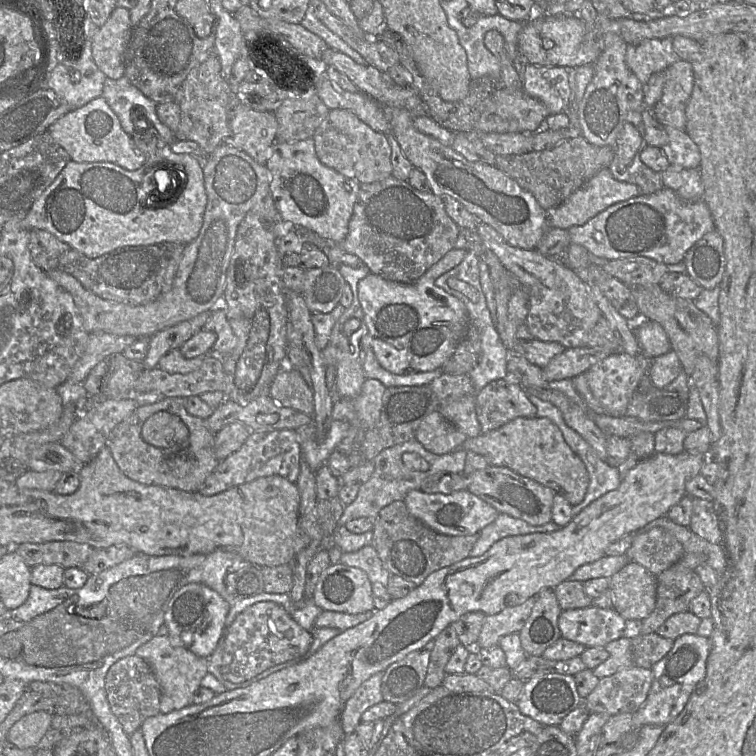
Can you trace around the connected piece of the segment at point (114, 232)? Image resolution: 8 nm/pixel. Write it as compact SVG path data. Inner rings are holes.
M132 114L131 116L132 122L136 129L136 132L133 135L131 135L132 140L135 146L144 153L146 158L145 163L139 169L129 171L109 162L79 163L70 160L62 169L62 171L58 174L55 180L34 201L32 207L30 208L26 216L22 219L22 227L29 231L33 229L45 230L54 235L60 241L68 244L70 248L77 250L78 252L87 256L88 258L97 258L99 256L107 254L108 252L125 247L147 246L161 242L174 242L180 244L189 244L190 242L192 242L199 235L203 221L203 214L207 204L207 195L204 187L204 179L202 171L202 159L191 156L189 154L174 153L171 150L170 145L167 144L160 137L156 129L149 122L149 120L144 115L140 115L140 117L141 118L138 118L138 116L135 114ZM175 171L180 171L181 173L185 174L185 180L183 181L183 183L181 184L181 182L179 181L179 186L177 186L177 189L173 193L171 192L166 197L152 196L153 192L151 193L151 188L153 187L153 184L154 187L157 187L157 193L162 193L165 189L169 188L170 177L173 177L174 175L176 180L179 180L178 175L176 174Z

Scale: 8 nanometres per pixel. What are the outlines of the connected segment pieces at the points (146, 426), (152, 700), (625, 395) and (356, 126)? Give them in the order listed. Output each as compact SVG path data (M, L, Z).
M166 411L151 415L142 425L141 437L154 447L164 448L175 442L186 443L188 429L181 419Z
M135 654L118 660L108 669L105 691L112 712L128 736L139 729L145 719L160 713L160 683L149 663Z
M617 351L592 365L586 372L586 378L591 393L606 413L613 417L626 415L627 407L637 391L640 381L648 375L651 359L640 353L631 356L623 351Z
M330 110L312 138L322 164L360 184L380 181L392 175L391 147L386 134L374 131L350 110Z

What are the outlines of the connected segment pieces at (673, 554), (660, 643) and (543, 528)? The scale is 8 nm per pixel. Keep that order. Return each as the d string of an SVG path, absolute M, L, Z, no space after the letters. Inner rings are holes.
M661 527L635 534L627 552L630 553L628 559L644 566L655 576L677 563L685 553L683 544Z
M657 632L640 634L631 639L633 663L638 667L651 668L673 647L674 640L660 636Z
M499 513L498 517L479 532L479 537L469 552L470 557L484 554L495 542L516 535L525 535L535 532L552 532L560 527L550 521L544 525L532 526L524 520Z

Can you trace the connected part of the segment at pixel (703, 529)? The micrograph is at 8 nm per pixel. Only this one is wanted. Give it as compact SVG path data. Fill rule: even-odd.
M694 497L689 529L694 534L714 544L723 544L723 533L713 501Z

